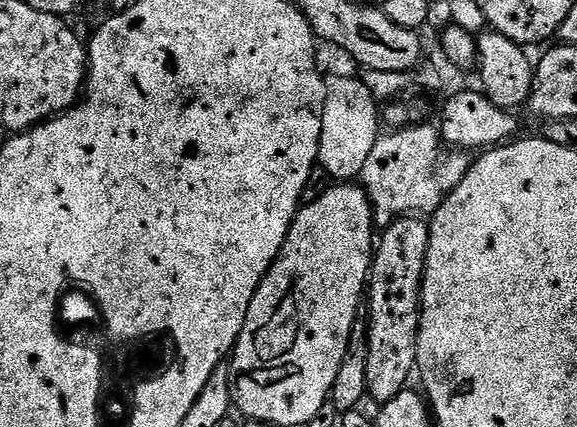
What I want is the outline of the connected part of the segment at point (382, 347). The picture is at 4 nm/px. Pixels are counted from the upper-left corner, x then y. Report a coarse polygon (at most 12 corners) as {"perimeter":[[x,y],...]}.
{"perimeter":[[430,222],[381,231],[368,279],[368,384],[411,385]]}

